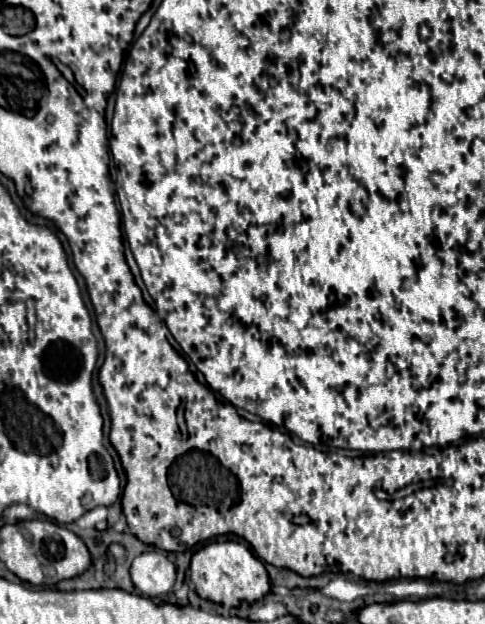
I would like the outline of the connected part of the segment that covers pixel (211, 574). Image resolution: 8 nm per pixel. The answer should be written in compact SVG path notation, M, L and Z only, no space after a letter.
M235 540L211 542L201 550L197 550L191 558L189 576L201 598L207 598L211 602L225 604L225 606L251 604L263 598L271 588L263 562L255 558L255 554L243 542L235 542Z

